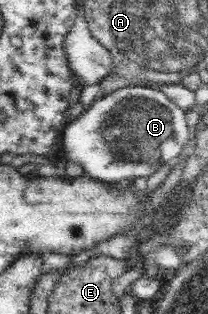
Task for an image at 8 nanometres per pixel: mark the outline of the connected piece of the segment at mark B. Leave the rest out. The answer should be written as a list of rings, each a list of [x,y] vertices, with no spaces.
[[[119,87],[105,94],[90,93],[91,105],[86,104],[79,117],[65,124],[63,157],[66,163],[80,167],[86,176],[107,186],[131,185],[146,181],[165,163],[176,160],[184,149],[190,134],[186,111],[159,90],[147,87]]]

